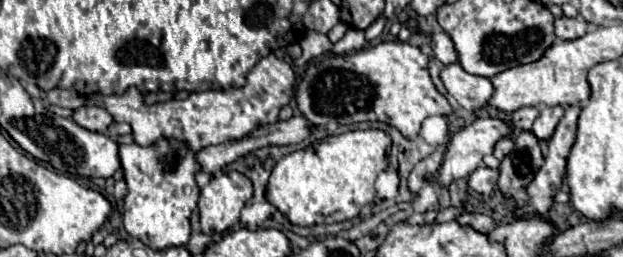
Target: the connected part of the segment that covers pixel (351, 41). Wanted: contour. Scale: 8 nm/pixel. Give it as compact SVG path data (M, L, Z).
M348 29L346 37L344 37L344 39L340 39L338 43L334 43L332 53L336 53L336 55L344 55L344 53L348 53L348 51L362 49L364 45L366 45L364 31L360 31L360 29Z

